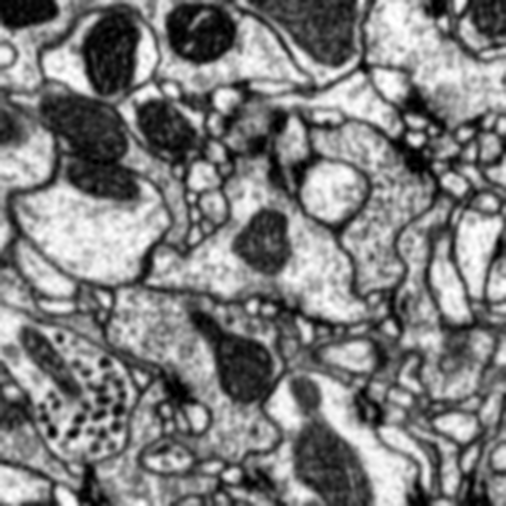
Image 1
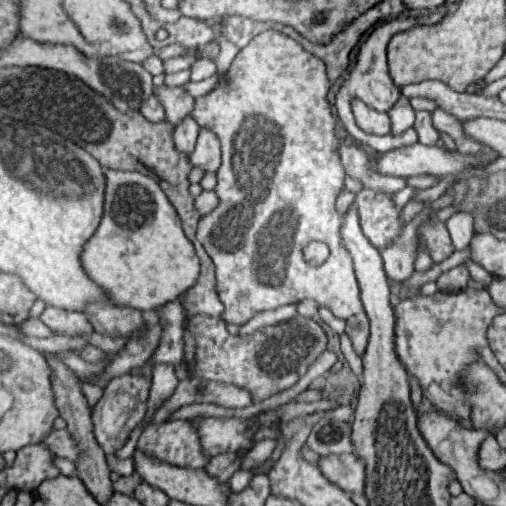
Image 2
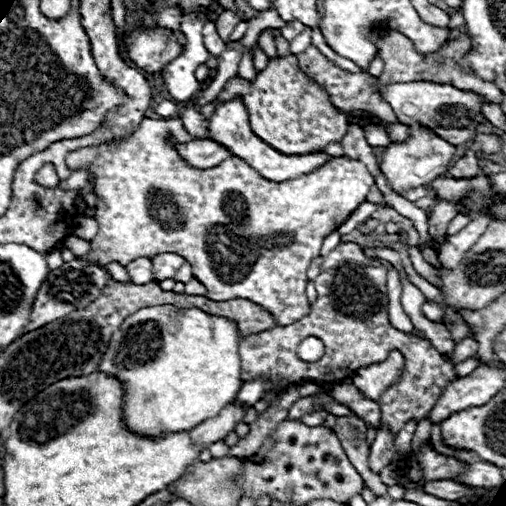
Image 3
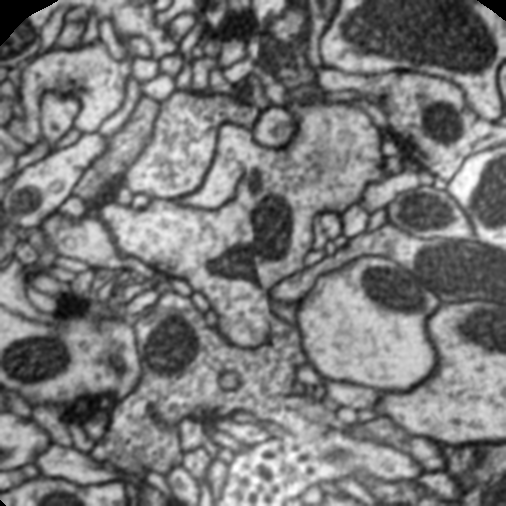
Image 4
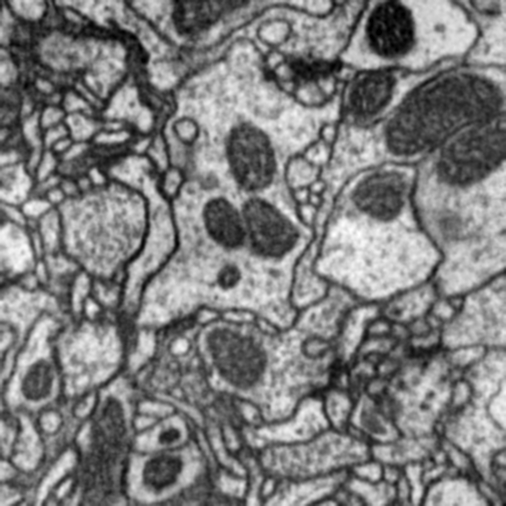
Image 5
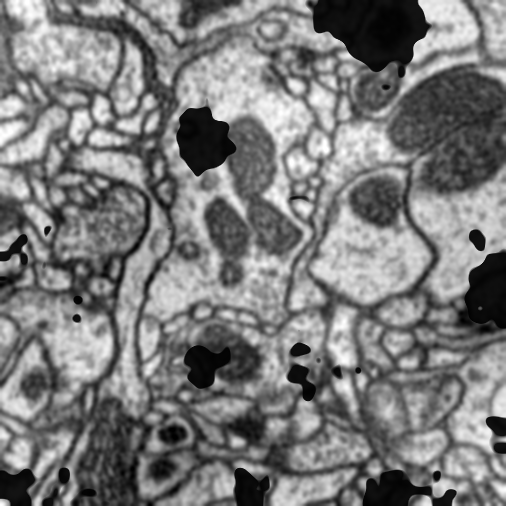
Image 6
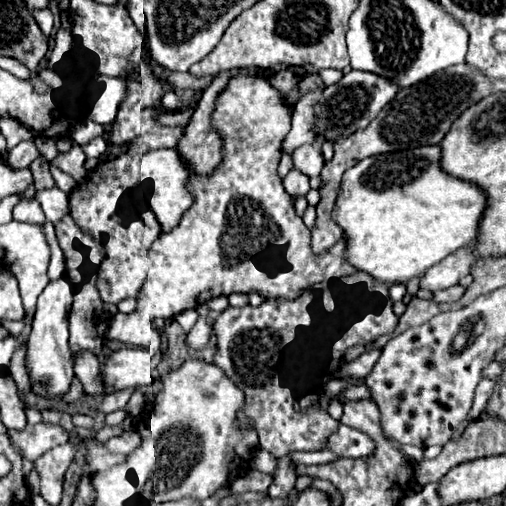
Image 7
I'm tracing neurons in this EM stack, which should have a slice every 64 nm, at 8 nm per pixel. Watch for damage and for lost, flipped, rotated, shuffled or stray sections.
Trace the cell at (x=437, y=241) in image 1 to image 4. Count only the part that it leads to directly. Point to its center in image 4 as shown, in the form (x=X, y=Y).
(x=40, y=189)

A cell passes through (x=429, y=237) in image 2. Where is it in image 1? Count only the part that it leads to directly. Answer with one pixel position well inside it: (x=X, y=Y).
(x=401, y=189)

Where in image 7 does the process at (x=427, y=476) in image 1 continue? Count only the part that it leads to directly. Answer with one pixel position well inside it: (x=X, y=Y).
(x=125, y=444)

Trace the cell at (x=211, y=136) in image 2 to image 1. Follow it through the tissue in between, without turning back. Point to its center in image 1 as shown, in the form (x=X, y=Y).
(x=212, y=206)

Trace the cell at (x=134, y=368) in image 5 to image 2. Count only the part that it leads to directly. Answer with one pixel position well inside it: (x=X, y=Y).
(x=357, y=328)

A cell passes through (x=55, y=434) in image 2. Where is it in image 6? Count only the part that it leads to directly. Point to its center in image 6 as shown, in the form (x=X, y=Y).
(x=418, y=449)

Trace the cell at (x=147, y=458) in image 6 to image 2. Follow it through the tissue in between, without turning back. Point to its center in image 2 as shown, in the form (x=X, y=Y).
(x=346, y=472)

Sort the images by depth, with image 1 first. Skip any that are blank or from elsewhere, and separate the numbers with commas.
1, 7, 4, 3, 5, 6, 2

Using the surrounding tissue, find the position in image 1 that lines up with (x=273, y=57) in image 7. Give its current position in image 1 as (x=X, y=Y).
(x=232, y=70)

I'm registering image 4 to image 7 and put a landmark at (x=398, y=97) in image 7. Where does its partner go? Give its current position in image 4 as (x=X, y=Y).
(x=455, y=243)

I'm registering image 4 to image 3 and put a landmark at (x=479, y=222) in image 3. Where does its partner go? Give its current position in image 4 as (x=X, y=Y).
(x=29, y=310)

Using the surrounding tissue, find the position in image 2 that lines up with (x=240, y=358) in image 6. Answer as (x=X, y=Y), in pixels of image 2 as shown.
(x=265, y=358)

